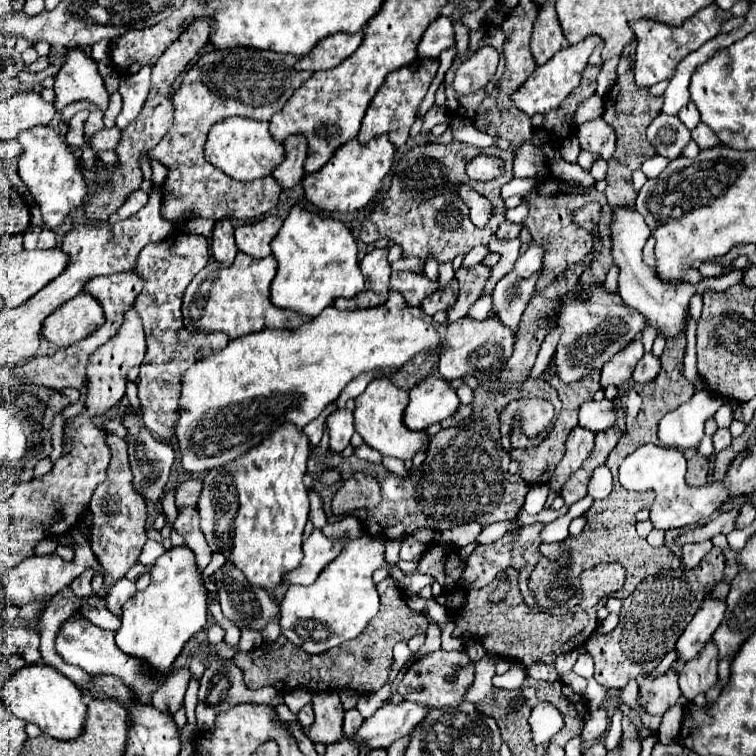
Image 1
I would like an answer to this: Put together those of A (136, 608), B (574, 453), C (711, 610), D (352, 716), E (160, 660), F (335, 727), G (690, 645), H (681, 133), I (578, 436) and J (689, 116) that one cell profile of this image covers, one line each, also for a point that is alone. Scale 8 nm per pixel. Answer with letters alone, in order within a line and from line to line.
A E
B I
C G
D
F
H
J

